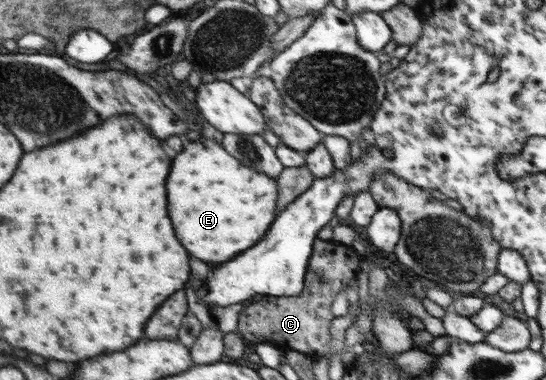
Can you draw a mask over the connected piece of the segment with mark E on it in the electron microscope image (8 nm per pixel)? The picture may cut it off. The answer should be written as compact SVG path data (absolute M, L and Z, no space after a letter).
M198 139L188 143L172 159L172 177L168 177L168 213L172 213L172 225L176 225L176 237L192 257L204 263L224 263L234 255L252 247L268 229L276 211L276 181L240 165L218 143L210 139Z

